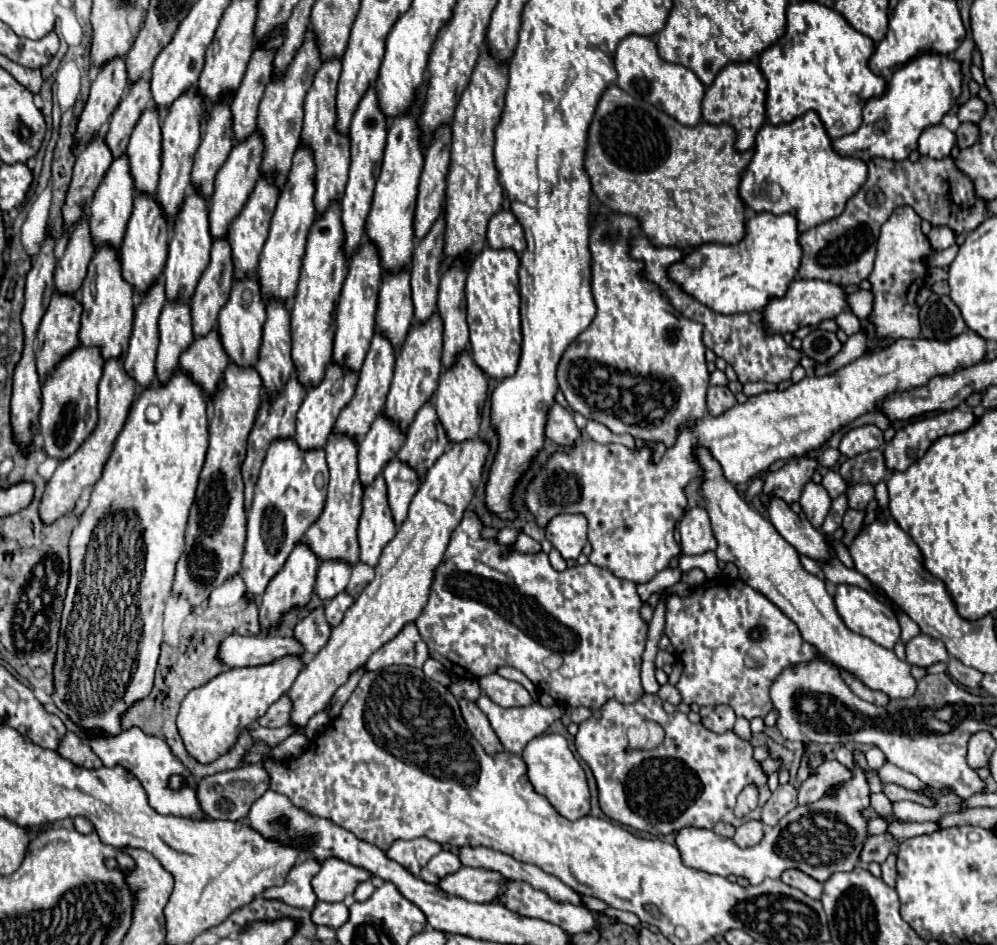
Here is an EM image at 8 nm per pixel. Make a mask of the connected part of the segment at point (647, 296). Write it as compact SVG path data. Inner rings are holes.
M608 212L608 220L604 216L598 216L596 224L592 226L592 232L590 232L590 254L592 254L592 296L594 296L594 302L596 302L596 316L594 316L592 324L564 352L564 356L560 360L560 366L558 366L558 384L560 384L560 390L564 392L570 408L574 412L582 414L584 418L596 420L596 422L604 424L614 434L630 434L632 438L648 442L648 444L664 442L666 448L668 448L668 446L672 446L672 442L676 442L676 436L678 436L680 430L684 430L684 422L688 422L688 418L702 418L706 414L706 395L709 387L710 373L707 369L706 358L704 358L706 346L702 344L702 326L698 322L692 322L692 320L684 318L682 314L678 314L670 306L666 294L658 286L654 286L652 282L648 282L648 280L644 280L640 276L640 272L644 268L642 262L630 258L630 254L628 254L630 232L636 226L638 226L638 220L634 216L616 214L616 212Z

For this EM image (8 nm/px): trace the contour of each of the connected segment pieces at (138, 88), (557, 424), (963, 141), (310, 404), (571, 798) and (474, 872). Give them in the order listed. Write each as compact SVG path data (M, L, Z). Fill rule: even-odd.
M146 78L130 84L126 98L118 104L116 112L112 114L108 132L104 136L104 142L114 158L120 158L126 152L128 138L132 134L132 128L140 120L142 112L152 108L152 94L150 94L150 82Z
M554 404L548 414L546 436L558 446L574 446L582 438L582 432L576 428L572 412L562 408L560 404Z
M966 122L966 124L958 126L958 130L956 130L956 144L958 144L958 148L968 148L976 140L978 140L978 128L976 128L976 124Z
M330 362L322 384L308 390L308 394L306 394L306 398L304 398L304 402L302 402L300 410L298 410L294 440L300 446L300 450L316 450L316 448L324 448L326 446L328 436L332 434L332 428L334 428L334 422L336 422L340 410L344 406L348 406L348 402L352 400L356 382L358 382L358 374L356 372L350 372L350 370L340 368L338 364Z
M542 734L536 736L522 752L522 760L526 764L526 774L534 790L550 800L550 804L568 820L578 820L590 812L590 790L586 782L586 774L580 762L574 758L568 748L568 740L560 734Z
M462 866L456 874L446 876L438 884L444 892L468 902L492 902L504 894L506 878L500 872Z

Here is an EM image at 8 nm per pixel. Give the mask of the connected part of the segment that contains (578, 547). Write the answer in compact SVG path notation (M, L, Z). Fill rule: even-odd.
M558 514L546 526L546 538L566 558L578 558L586 540L588 522L582 514Z

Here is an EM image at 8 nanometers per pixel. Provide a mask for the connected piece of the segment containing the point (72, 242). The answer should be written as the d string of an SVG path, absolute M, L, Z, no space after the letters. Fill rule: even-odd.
M84 216L68 236L66 252L54 274L56 290L64 290L64 294L72 294L72 290L80 290L92 256L94 256L94 246L88 230L88 220Z

